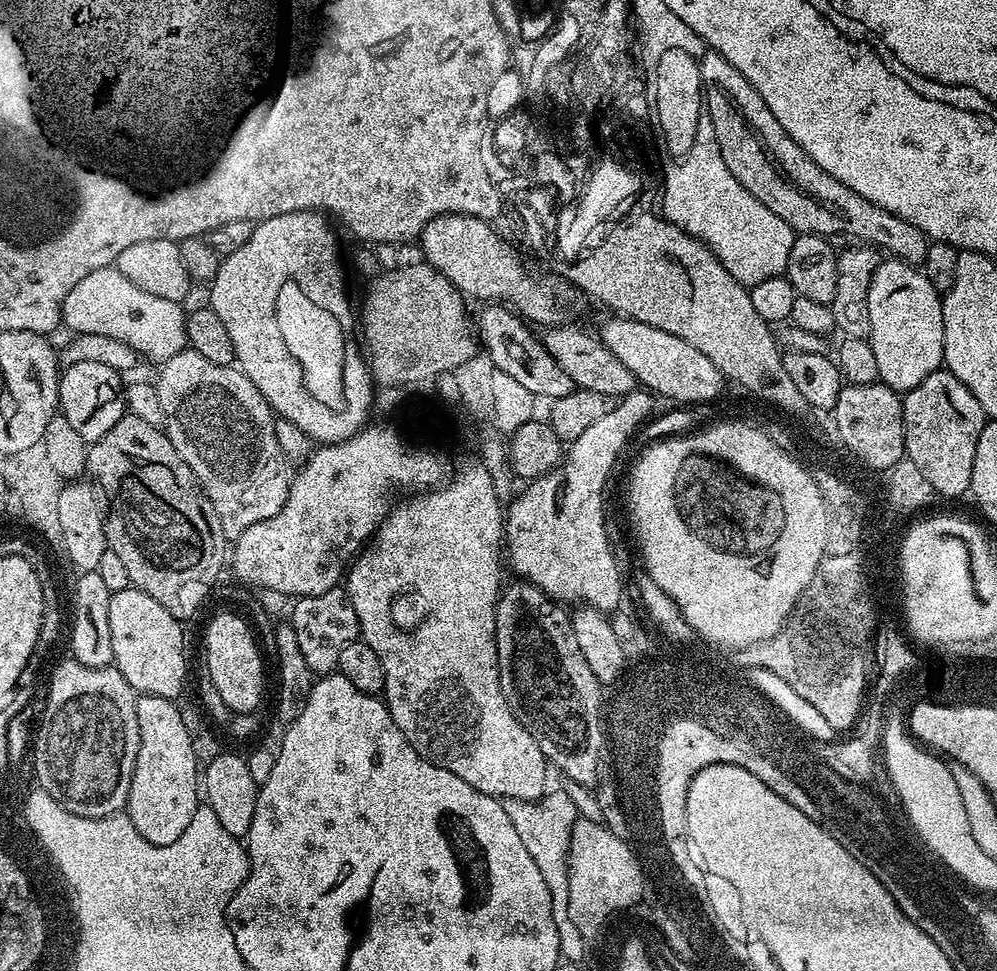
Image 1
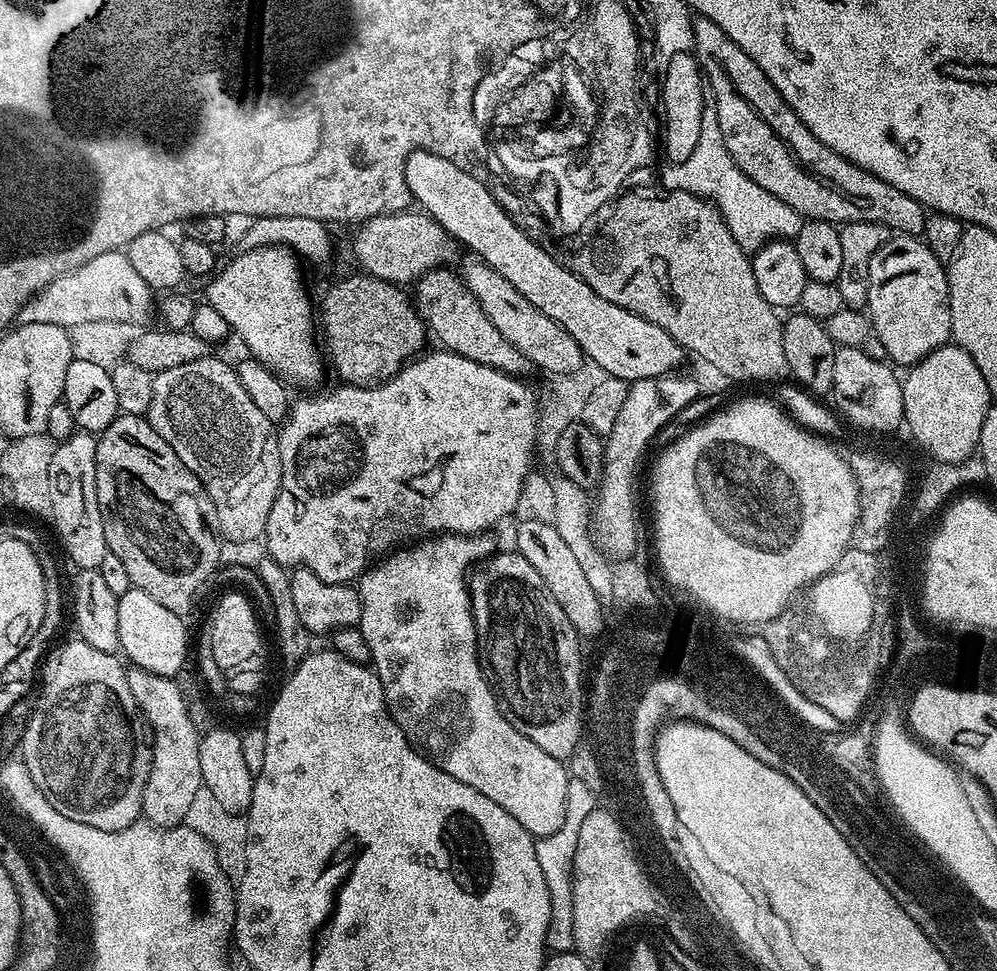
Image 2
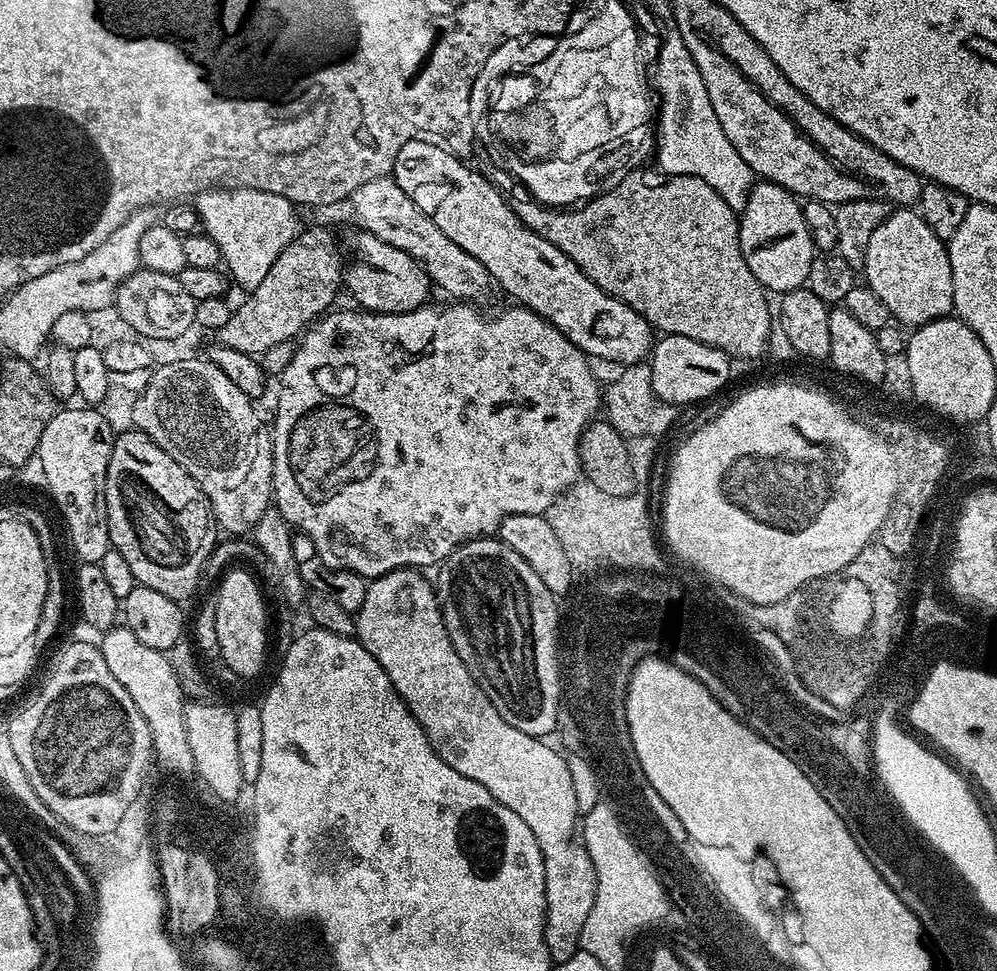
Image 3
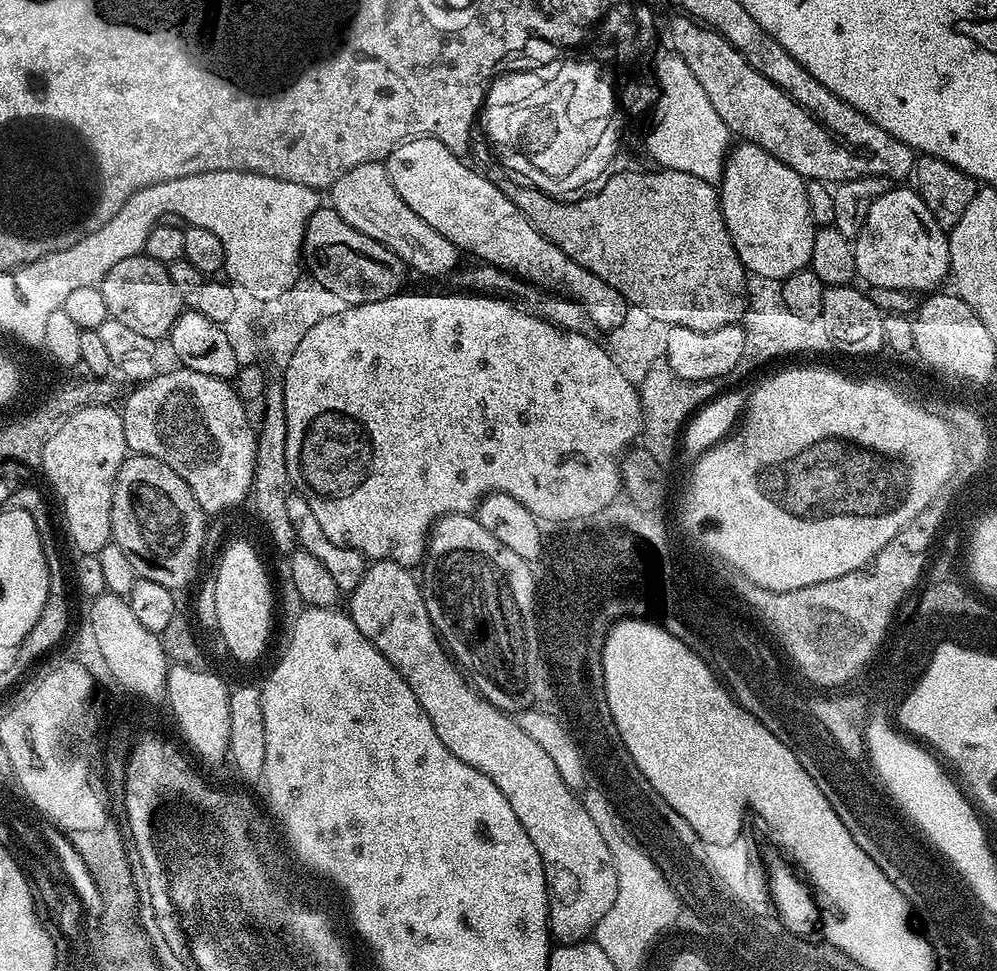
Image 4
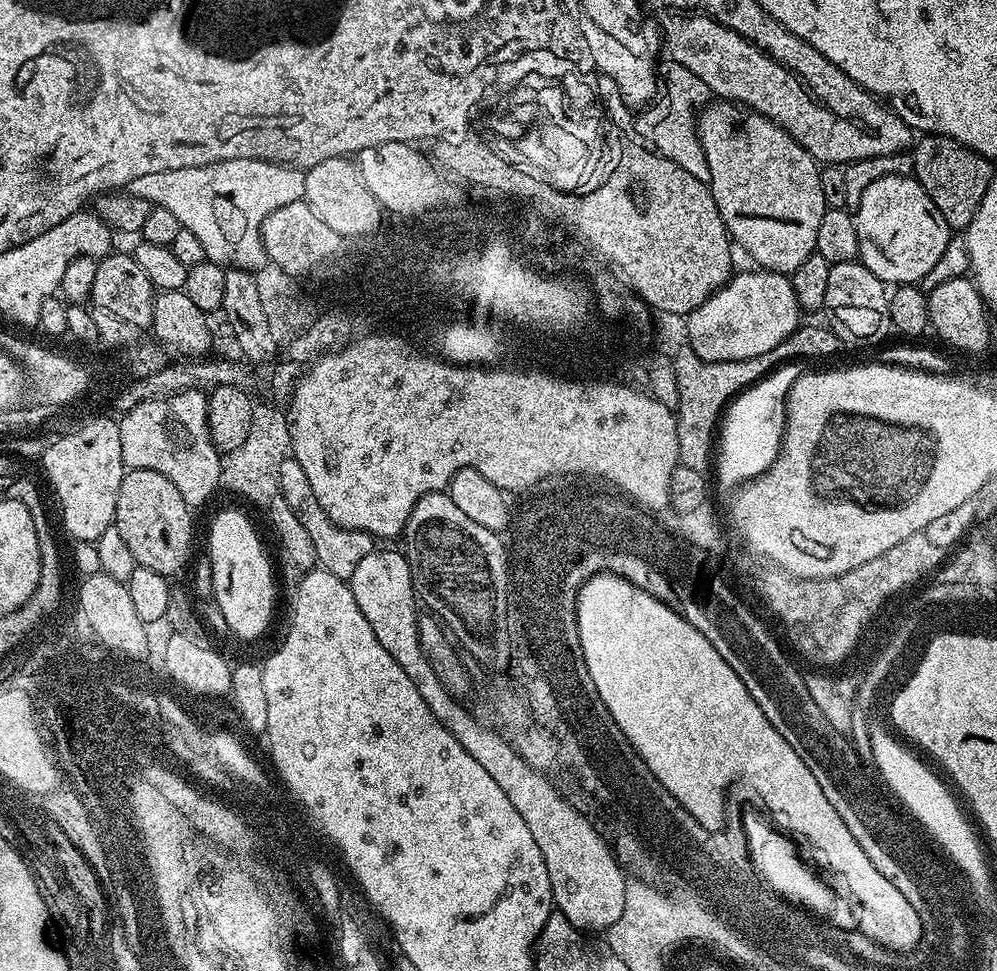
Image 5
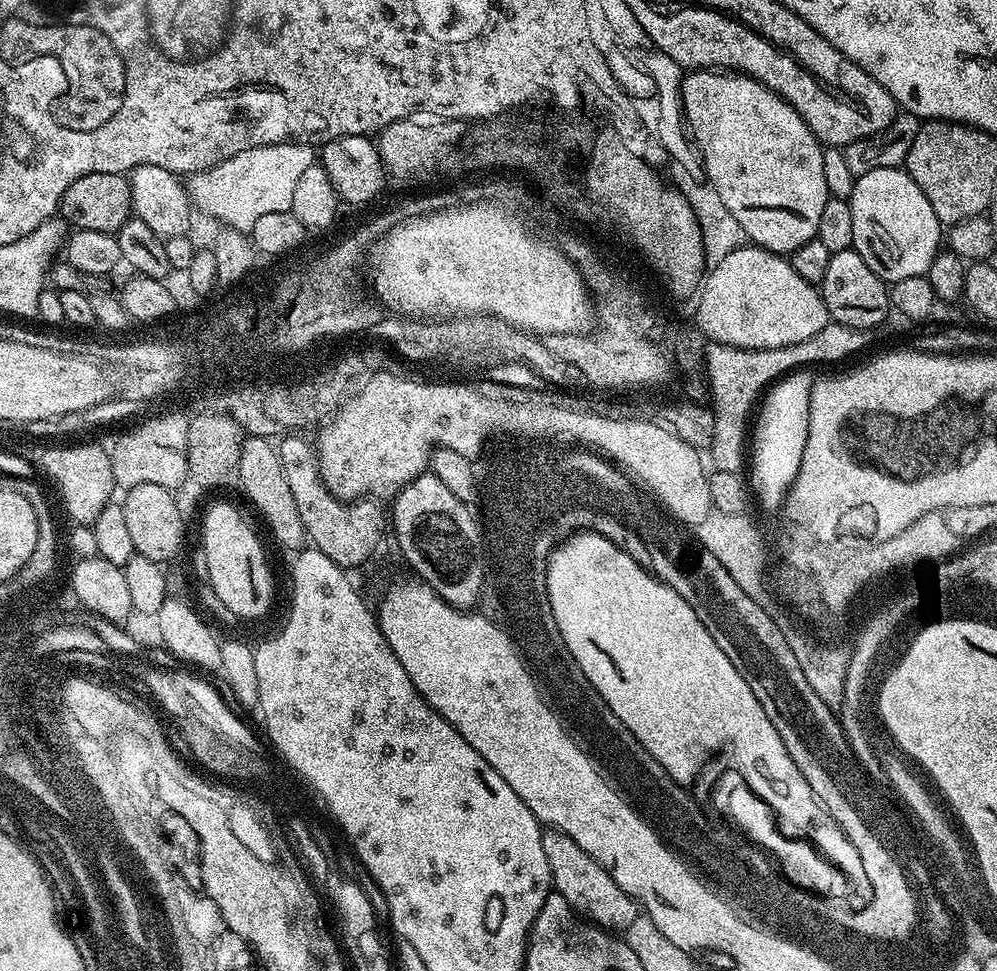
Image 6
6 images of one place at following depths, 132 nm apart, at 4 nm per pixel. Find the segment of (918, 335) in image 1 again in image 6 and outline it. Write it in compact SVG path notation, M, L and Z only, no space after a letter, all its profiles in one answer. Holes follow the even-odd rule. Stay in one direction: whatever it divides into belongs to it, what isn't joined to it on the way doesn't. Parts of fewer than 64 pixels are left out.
M903 167L870 170L870 174L858 176L850 203L854 214L852 247L874 274L891 282L927 273L942 248L942 225L926 194Z

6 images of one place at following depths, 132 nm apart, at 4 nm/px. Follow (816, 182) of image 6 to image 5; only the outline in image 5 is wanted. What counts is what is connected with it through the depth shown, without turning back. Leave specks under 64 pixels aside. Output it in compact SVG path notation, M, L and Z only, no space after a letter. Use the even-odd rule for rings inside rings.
M736 102L709 103L699 113L698 129L700 145L706 154L706 166L710 166L710 178L706 183L712 190L712 197L718 206L718 214L722 214L724 225L728 227L729 237L738 245L739 251L741 248L756 263L753 265L759 266L761 269L769 272L783 272L785 274L790 274L794 270L798 270L798 266L802 266L802 262L806 262L806 258L814 255L816 239L818 238L818 225L822 223L822 214L829 209L822 194L822 182L820 181L821 165L801 144L794 142L794 138L786 130L782 130L782 126L778 126L770 118L766 118L762 114L752 111L751 108L745 108Z

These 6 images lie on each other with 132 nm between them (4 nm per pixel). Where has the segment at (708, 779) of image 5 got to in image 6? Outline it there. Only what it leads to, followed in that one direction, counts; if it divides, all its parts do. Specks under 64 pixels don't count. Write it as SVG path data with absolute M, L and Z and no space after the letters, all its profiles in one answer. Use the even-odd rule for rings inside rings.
M577 531L552 549L548 559L548 596L550 606L553 608L554 622L562 634L570 654L574 654L574 662L578 662L578 666L582 666L582 674L586 674L586 678L594 686L594 690L598 690L598 694L604 699L606 706L610 706L610 710L614 710L614 714L618 714L618 718L626 726L626 730L630 730L630 734L634 734L634 738L638 738L638 742L642 742L642 746L646 746L646 750L663 766L666 774L670 774L670 778L674 778L685 786L691 785L691 780L695 778L708 755L718 751L719 748L726 747L727 744L732 744L730 748L733 753L744 752L744 763L742 763L744 771L741 773L748 772L748 777L744 781L769 804L776 814L780 827L788 835L806 840L809 844L814 845L830 863L838 866L838 870L842 870L842 874L848 876L849 881L864 880L866 866L862 866L862 857L854 847L854 842L850 842L850 838L846 838L846 834L838 827L836 820L826 811L824 805L820 803L814 790L810 790L810 782L806 782L806 778L802 778L802 770L798 770L798 766L794 762L794 758L790 758L778 730L774 730L774 722L770 722L770 718L766 718L766 710L760 712L762 708L756 708L758 698L754 698L754 690L750 690L750 686L746 686L745 678L742 678L742 674L726 658L726 654L722 652L722 646L718 646L718 642L714 642L710 630L706 630L706 626L702 624L698 615L687 604L685 598L682 598L682 595L676 593L669 584L665 584L664 581L653 576L651 572L647 572L642 566L638 566L638 562L634 562L634 558L630 558L630 554L626 554L621 548L614 546L614 542L602 538L596 532Z

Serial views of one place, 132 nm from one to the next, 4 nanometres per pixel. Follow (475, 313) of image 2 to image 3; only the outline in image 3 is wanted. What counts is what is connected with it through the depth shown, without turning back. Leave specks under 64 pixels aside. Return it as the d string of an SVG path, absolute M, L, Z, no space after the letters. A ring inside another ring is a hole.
M363 230L353 234L352 248L356 257L347 265L342 284L363 311L402 314L425 307L426 302L431 301L428 299L434 293L432 279L406 250L398 250L398 246L390 246Z

